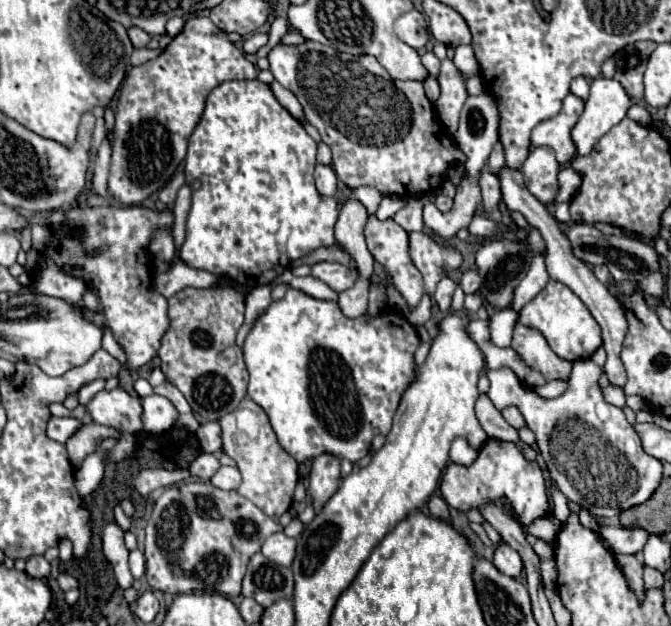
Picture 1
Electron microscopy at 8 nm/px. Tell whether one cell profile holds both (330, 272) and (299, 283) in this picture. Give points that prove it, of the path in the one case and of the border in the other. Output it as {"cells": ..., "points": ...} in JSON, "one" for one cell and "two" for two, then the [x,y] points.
{"cells":"two","points":[[311,274],[312,277],[323,281],[330,289],[339,294]]}

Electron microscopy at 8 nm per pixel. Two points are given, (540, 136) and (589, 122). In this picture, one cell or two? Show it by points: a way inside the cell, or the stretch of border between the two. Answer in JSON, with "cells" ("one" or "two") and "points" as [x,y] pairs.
{"cells":"two","points":[[577,156],[576,148],[573,146],[571,132],[574,128],[574,125],[576,125],[577,120],[582,116],[585,107],[585,102]]}

